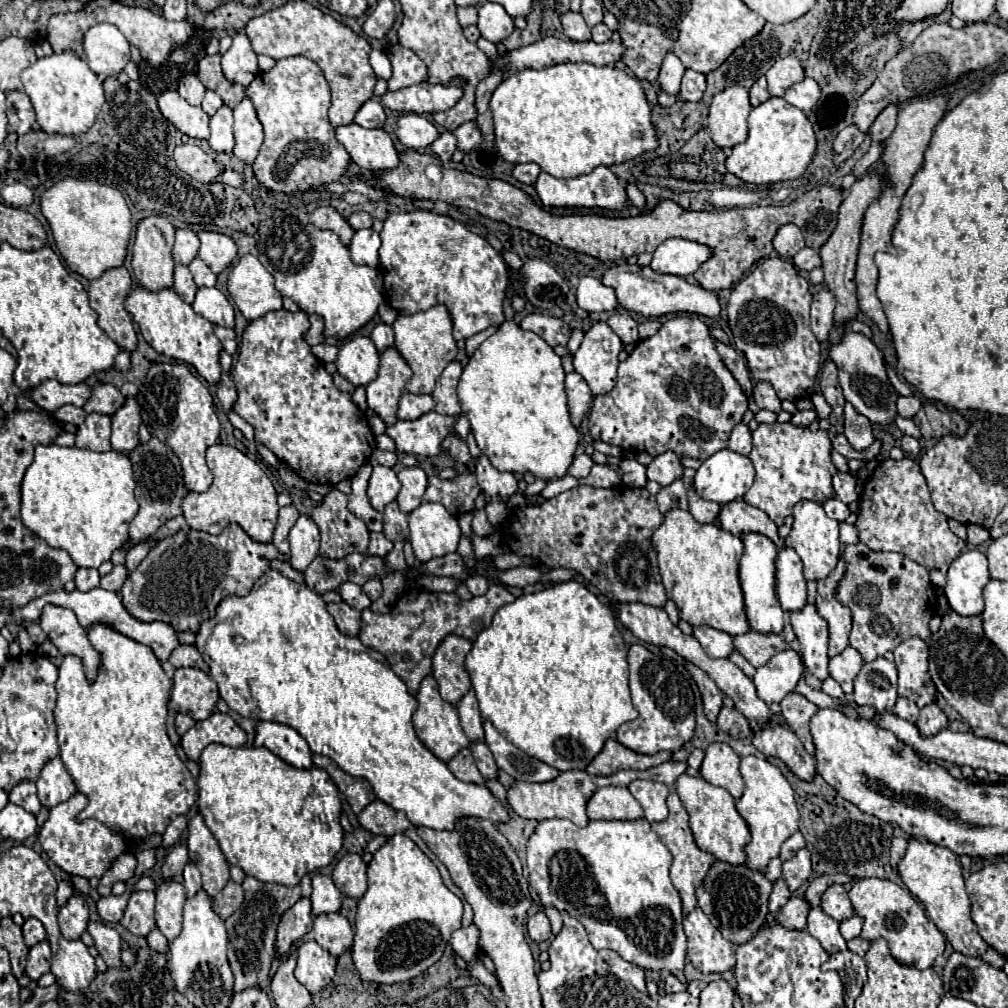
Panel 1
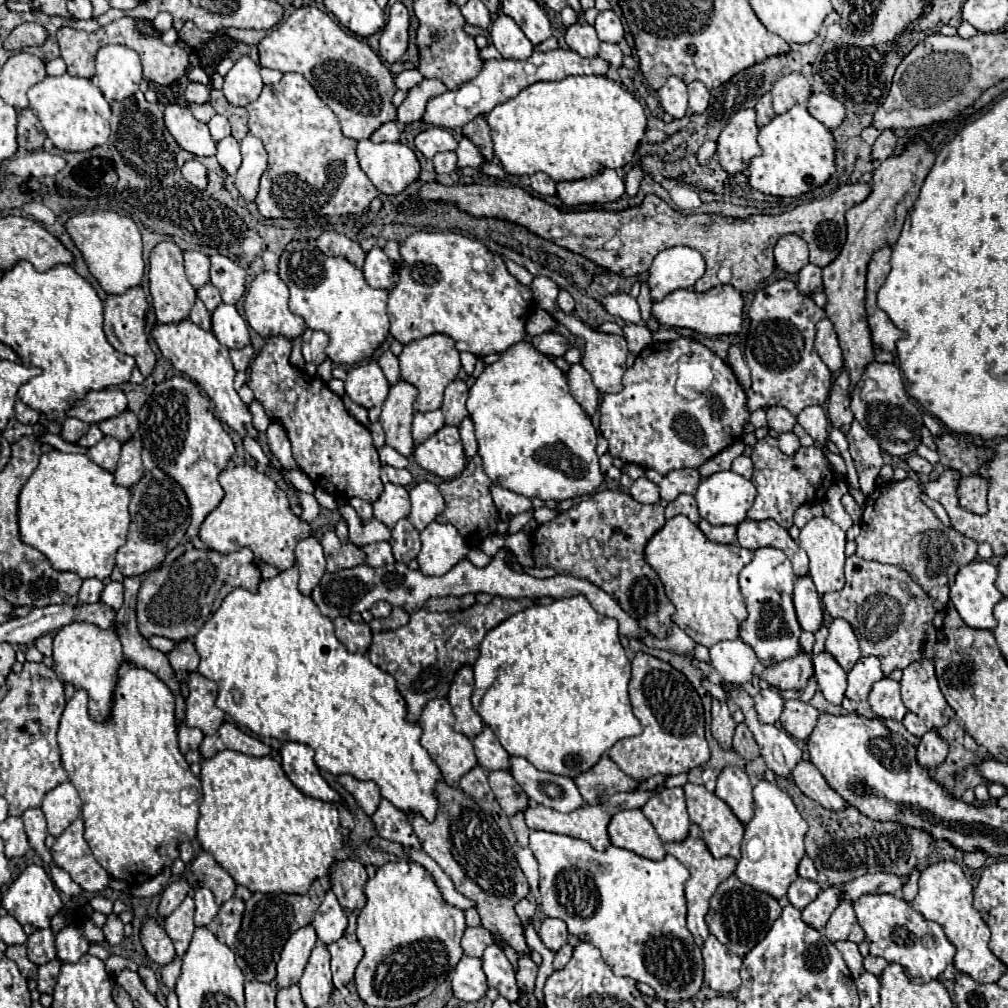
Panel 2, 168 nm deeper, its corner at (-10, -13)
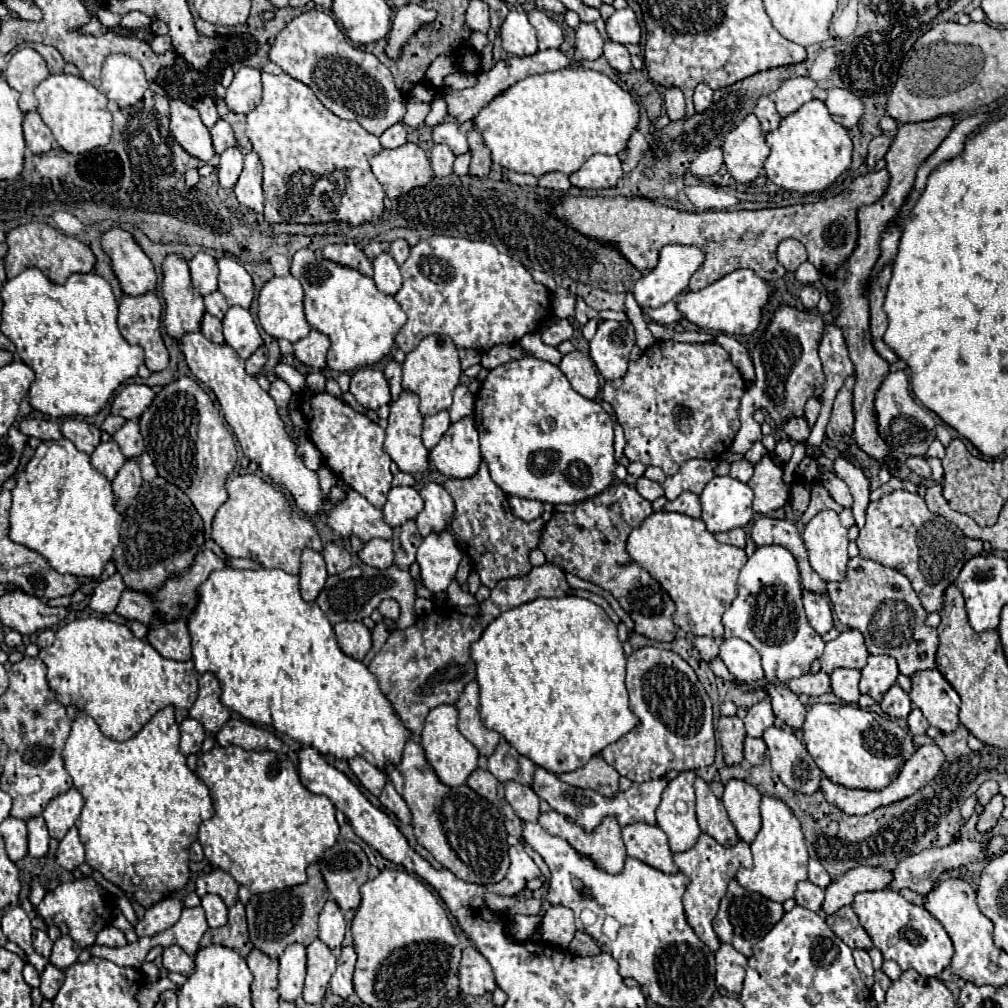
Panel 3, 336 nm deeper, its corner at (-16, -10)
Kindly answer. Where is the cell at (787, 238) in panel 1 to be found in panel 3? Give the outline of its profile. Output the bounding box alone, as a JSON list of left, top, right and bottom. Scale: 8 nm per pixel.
[776,239,806,271]

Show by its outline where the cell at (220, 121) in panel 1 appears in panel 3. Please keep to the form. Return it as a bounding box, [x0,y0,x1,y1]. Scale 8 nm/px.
[216,147,244,187]

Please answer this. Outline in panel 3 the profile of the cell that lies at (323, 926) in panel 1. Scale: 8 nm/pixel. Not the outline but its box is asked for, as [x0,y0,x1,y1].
[330,947,356,997]

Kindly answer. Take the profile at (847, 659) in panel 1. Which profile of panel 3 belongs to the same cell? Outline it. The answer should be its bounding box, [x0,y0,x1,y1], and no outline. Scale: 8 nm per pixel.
[860,655,900,703]

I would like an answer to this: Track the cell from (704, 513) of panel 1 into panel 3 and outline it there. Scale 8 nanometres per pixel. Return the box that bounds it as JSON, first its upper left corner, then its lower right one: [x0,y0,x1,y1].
[714,529,746,549]

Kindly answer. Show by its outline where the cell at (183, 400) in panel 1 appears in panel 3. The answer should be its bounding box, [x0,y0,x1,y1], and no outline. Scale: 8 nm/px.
[138,377,238,529]

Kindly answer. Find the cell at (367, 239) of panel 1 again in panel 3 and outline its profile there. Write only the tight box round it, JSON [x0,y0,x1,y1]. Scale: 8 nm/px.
[374,253,402,295]

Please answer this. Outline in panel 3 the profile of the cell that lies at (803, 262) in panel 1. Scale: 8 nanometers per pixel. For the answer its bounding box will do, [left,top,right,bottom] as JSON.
[800,285,820,309]

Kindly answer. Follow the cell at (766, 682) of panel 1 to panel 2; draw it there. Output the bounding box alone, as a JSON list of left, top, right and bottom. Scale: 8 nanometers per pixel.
[756,688,784,724]

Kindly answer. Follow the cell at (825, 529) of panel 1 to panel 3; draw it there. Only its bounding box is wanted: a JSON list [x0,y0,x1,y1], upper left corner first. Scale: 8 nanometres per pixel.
[804,511,848,581]

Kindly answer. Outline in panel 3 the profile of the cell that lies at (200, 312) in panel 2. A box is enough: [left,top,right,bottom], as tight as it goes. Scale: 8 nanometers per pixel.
[202,315,224,343]

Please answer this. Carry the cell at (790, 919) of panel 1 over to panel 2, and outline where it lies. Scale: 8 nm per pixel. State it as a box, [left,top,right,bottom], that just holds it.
[802,886,840,930]

